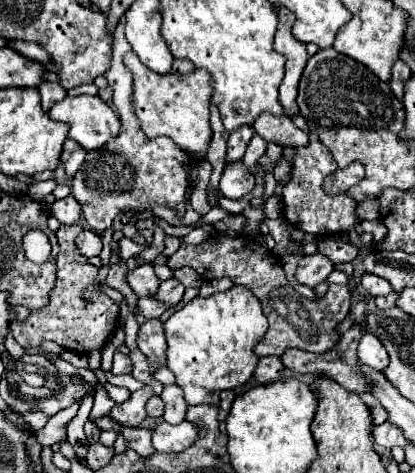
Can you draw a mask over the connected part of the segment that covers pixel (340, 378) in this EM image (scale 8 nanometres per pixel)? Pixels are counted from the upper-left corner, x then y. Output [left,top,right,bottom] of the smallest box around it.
[281,325,367,393]

